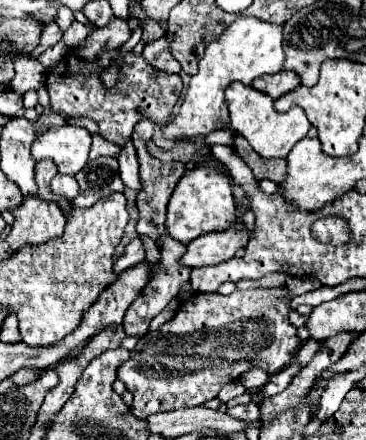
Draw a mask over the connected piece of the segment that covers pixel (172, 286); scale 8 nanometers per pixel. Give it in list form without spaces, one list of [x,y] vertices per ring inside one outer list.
[[[163,234],[163,238],[159,238],[159,252],[161,252],[161,260],[155,264],[149,264],[149,282],[143,288],[143,292],[135,298],[135,302],[129,306],[125,320],[123,320],[123,328],[127,332],[127,336],[143,336],[149,328],[149,322],[153,316],[157,316],[181,290],[183,284],[189,282],[191,276],[191,268],[183,266],[179,262],[179,258],[185,254],[185,246],[181,242],[175,242],[175,238],[171,238],[169,234]]]

